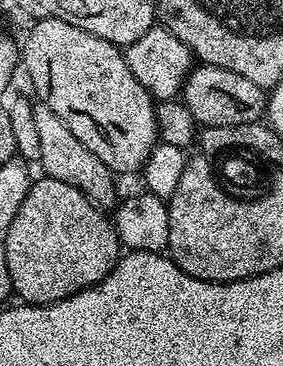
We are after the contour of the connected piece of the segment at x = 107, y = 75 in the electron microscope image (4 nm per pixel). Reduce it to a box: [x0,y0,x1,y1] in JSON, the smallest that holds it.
[20,19,159,176]

